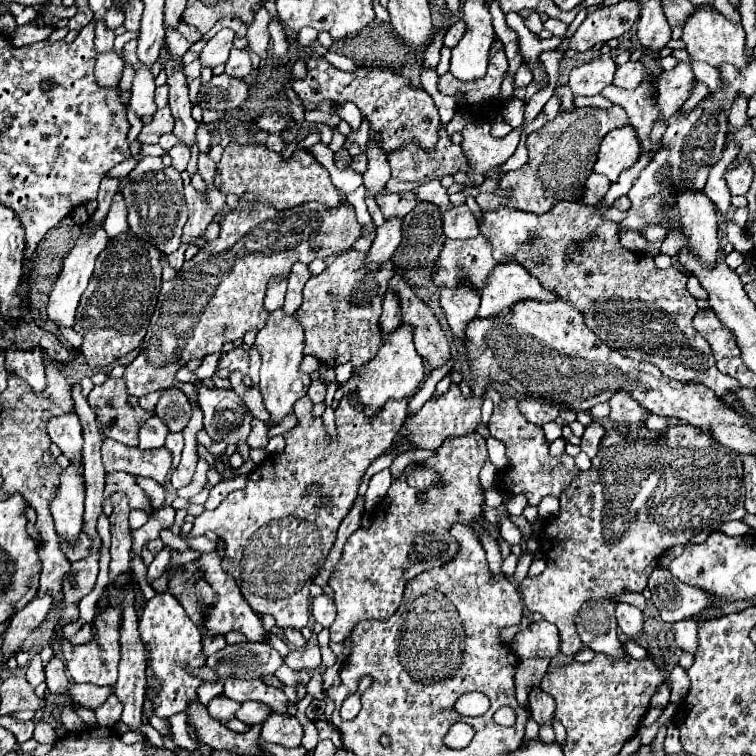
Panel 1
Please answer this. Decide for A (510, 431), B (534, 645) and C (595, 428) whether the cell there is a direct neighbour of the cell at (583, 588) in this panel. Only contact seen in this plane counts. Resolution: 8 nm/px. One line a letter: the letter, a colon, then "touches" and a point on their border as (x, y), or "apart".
A: touches (568, 483)
B: touches (558, 633)
C: touches (599, 445)

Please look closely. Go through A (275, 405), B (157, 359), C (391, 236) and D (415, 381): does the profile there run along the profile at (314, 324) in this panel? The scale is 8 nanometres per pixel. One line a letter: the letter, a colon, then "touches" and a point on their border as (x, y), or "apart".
A: touches (304, 333)
B: touches (339, 253)
C: touches (375, 261)
D: touches (373, 357)

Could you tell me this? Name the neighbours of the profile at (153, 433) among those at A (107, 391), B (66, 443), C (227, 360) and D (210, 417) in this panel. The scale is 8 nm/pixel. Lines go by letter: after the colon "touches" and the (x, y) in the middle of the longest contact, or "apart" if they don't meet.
A: touches (140, 426)
B: apart
C: apart
D: apart

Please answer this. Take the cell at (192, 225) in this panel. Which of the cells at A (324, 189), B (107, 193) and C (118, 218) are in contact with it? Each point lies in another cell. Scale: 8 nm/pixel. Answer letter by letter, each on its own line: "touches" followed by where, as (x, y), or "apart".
A: touches (220, 190)
B: apart
C: apart

